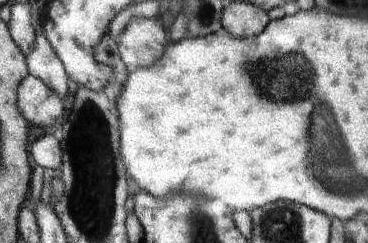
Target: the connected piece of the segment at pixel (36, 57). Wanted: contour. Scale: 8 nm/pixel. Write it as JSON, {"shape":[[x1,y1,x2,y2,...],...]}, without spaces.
{"shape":[[42,21,42,27,38,30,38,41,37,46,35,46,35,50,31,51,31,54,28,54,28,64,29,68,31,70,31,74,37,76,37,78,41,78,49,88,53,88,53,90,57,91,57,94,61,95,61,98,64,98,69,94,69,73,67,72,67,67,65,64,63,64,63,60,61,60,61,57,57,52,55,52,55,47,49,42,49,37,47,36,47,32,45,32,45,27,43,26]]}

